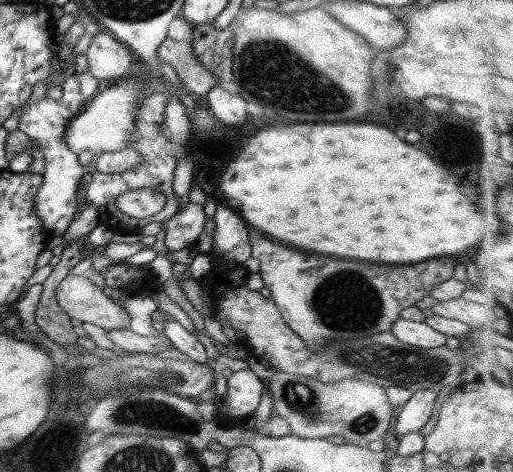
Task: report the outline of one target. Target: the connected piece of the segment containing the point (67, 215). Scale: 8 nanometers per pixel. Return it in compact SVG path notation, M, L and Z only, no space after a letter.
M73 74L66 78L62 84L63 96L59 101L44 96L42 99L30 98L23 105L25 110L19 116L18 129L26 133L31 139L41 145L41 151L45 158L45 171L43 181L34 197L35 210L38 220L46 233L51 235L51 241L62 236L70 226L75 213L77 213L77 199L75 198L79 182L83 177L83 166L77 158L77 154L70 150L64 142L64 131L69 121L87 104L81 91L79 91L79 79Z

